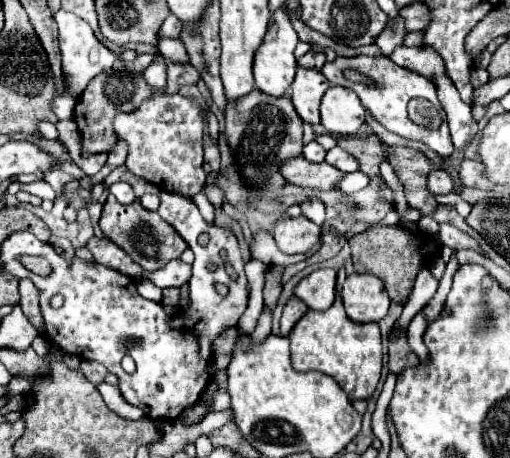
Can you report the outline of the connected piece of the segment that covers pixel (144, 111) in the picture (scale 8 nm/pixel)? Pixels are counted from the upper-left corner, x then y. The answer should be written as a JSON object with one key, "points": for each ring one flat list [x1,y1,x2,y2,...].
{"points":[[160,54,156,56,156,62,150,64,144,70,144,78,154,88,154,94,146,102,142,102,142,106,136,108,134,112,118,114,114,118,116,136,128,144,126,166,128,166,128,170,132,174,152,182,154,186,158,186,164,192,176,192,176,194,192,198,198,192,202,192,202,188,206,184,206,172,202,170,202,162,204,162,204,146,202,146,204,110,202,110,202,106,198,102,192,102,190,98,166,92,166,64,164,64,164,58]]}

